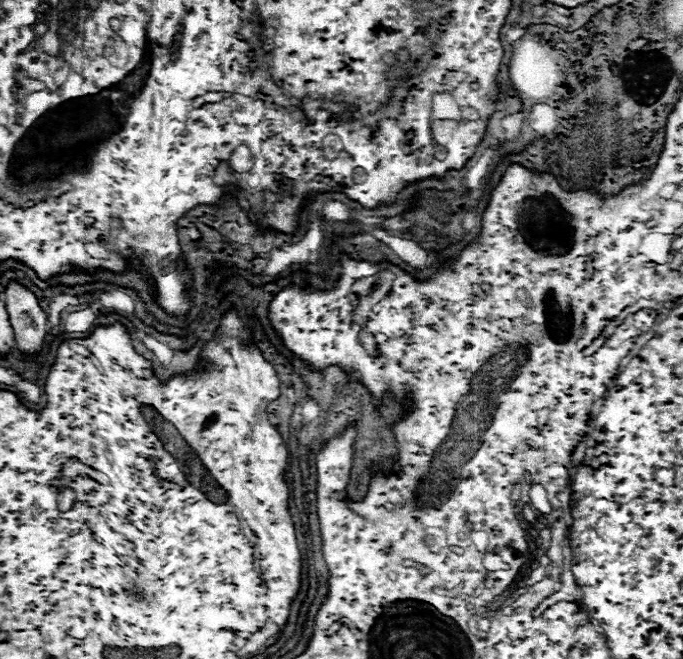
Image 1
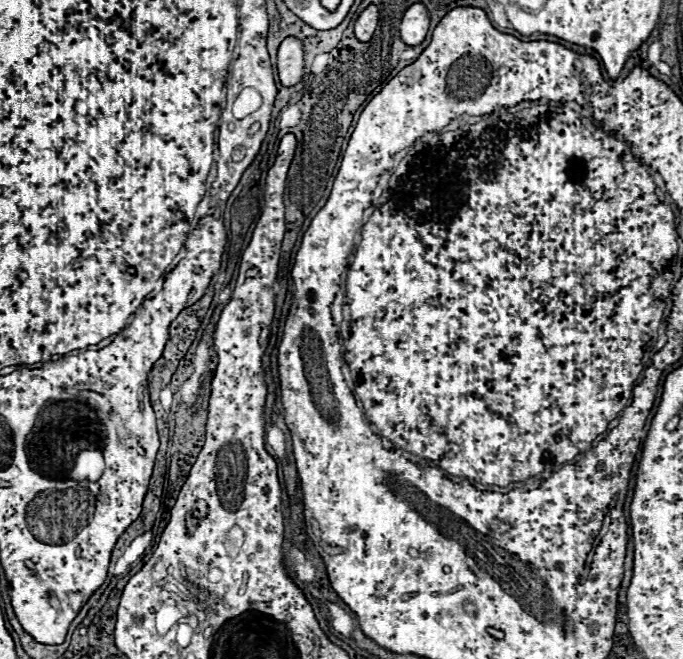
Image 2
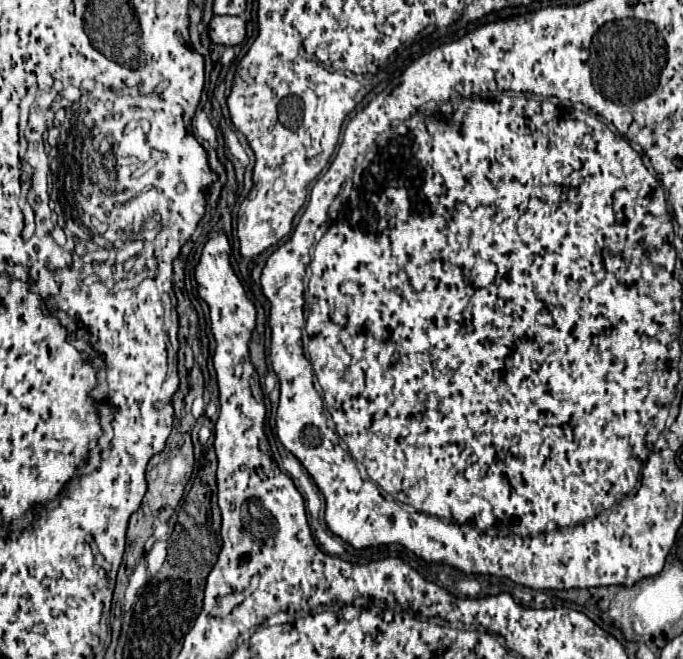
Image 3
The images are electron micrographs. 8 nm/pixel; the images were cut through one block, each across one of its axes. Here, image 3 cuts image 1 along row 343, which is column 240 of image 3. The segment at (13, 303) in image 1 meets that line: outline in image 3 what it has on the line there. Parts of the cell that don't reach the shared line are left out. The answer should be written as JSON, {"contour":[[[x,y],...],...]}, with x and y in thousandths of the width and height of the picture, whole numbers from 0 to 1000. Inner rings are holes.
{"contour":[[[313,24],[307,33],[307,58],[316,67],[346,70],[360,58],[360,33],[351,24]]]}

